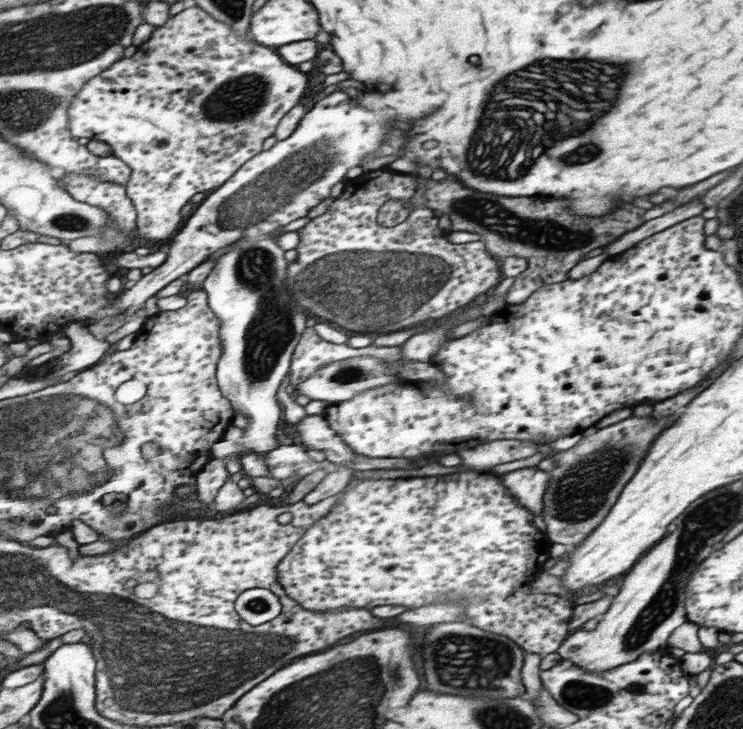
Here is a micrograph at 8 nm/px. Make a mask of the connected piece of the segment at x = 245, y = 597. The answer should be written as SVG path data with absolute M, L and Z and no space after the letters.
M267 588L245 590L236 600L236 611L251 626L259 626L277 619L282 610L279 595Z

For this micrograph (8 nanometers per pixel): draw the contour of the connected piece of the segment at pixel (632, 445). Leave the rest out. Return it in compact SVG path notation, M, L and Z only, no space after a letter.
M630 416L611 426L597 429L591 436L581 438L575 444L575 450L569 448L565 452L555 452L551 460L557 466L547 471L549 481L545 485L542 502L542 519L550 542L566 546L583 542L617 502L622 488L633 478L635 471L638 470L639 460L643 460L643 454L649 450L655 436L667 426L671 426L673 420L674 416L663 420L657 420L653 416L649 418Z

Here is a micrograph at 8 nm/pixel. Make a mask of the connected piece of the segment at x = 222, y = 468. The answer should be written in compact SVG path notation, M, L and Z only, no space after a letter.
M214 459L202 468L198 474L197 486L199 499L213 506L215 497L219 494L219 488L229 479L229 470L227 470L228 459Z

